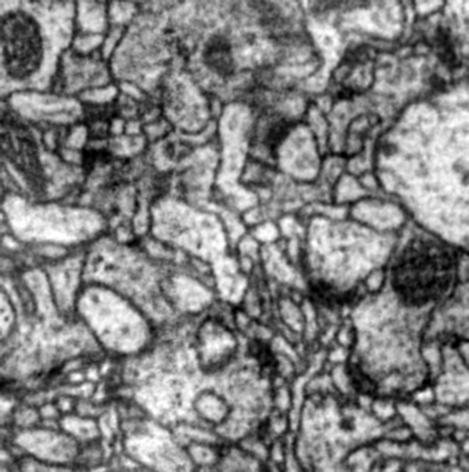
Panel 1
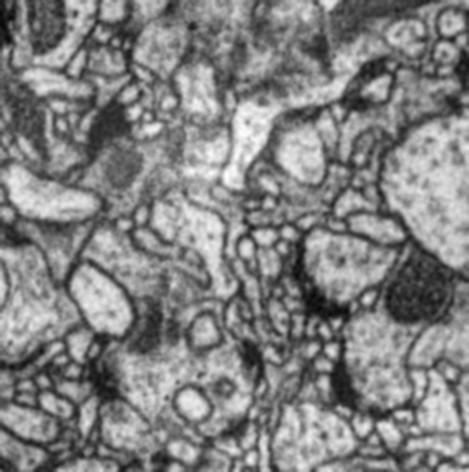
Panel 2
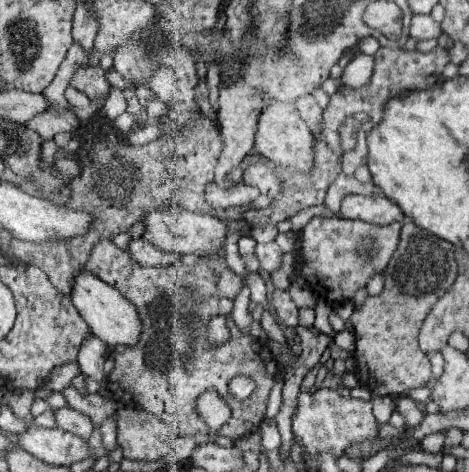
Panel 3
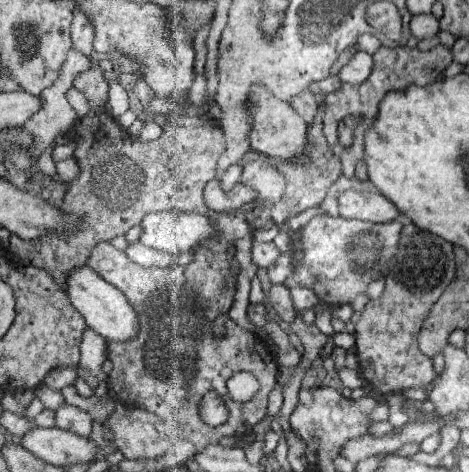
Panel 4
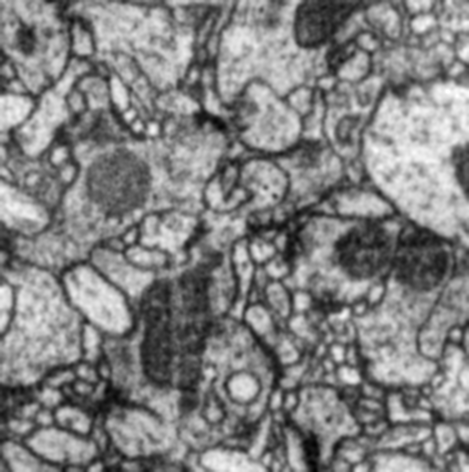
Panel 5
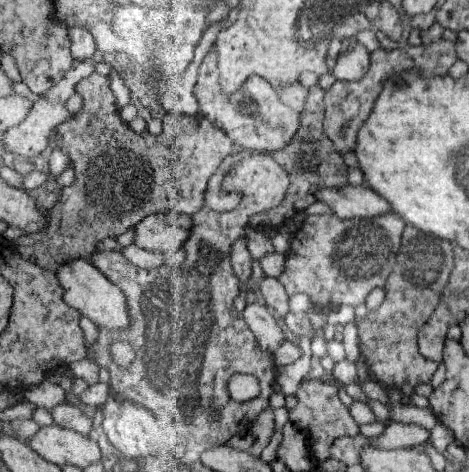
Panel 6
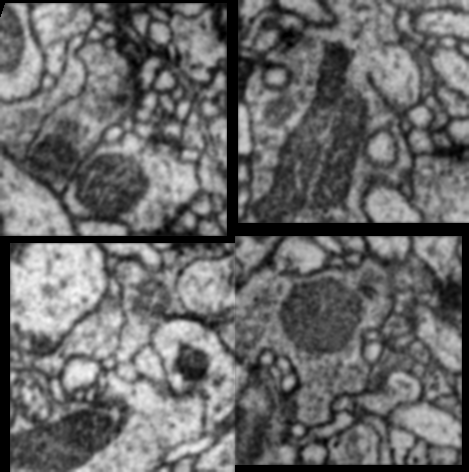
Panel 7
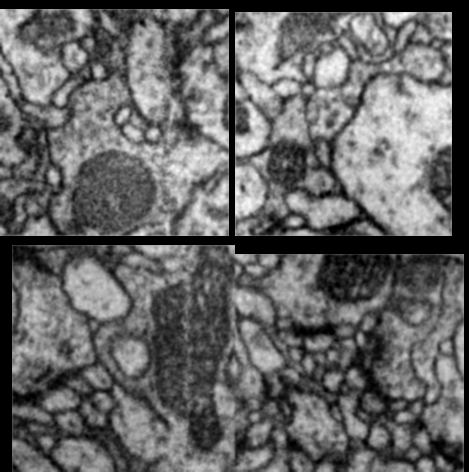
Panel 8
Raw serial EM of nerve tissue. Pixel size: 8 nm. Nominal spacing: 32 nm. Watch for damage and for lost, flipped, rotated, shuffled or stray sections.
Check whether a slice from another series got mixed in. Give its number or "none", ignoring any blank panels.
none

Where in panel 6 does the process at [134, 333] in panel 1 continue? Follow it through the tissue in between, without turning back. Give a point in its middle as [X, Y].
[92, 294]

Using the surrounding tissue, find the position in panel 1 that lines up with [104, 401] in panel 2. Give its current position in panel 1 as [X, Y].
[124, 415]

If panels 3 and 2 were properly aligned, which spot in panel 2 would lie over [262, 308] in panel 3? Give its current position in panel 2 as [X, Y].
[254, 311]

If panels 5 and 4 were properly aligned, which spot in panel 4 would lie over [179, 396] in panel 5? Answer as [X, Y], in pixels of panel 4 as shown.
[179, 396]

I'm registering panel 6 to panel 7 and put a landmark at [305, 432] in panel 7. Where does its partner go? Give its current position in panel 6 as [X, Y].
[97, 66]

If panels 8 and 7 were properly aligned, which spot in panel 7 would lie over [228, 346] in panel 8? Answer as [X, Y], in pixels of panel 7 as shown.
[286, 133]

